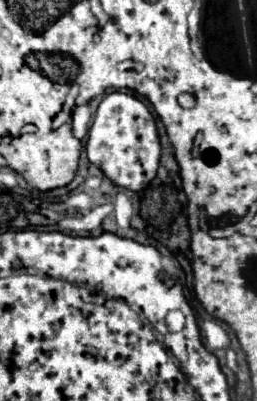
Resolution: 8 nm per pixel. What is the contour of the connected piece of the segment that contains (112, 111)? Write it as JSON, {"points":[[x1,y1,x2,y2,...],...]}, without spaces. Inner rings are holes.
{"points":[[121,91,109,93,95,113,85,151,89,161,97,165,115,185,131,191,141,191,153,181,161,159,155,119,149,109,133,95]]}

